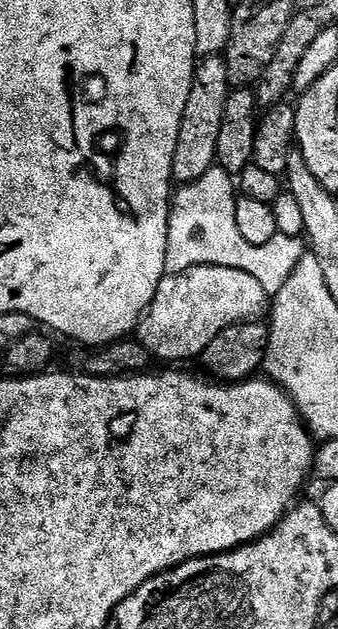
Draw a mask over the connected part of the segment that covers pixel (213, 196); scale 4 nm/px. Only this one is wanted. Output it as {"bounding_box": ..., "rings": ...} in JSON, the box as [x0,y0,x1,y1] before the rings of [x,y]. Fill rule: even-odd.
{"bounding_box":[165,168,305,298],"rings":[[[210,168],[197,182],[184,184],[171,201],[169,234],[165,250],[165,266],[170,274],[181,274],[197,266],[225,266],[245,270],[261,282],[261,290],[274,298],[289,282],[289,274],[297,270],[297,262],[305,255],[302,239],[293,236],[274,236],[265,246],[253,246],[241,238],[237,230],[237,184],[224,168]]]}

